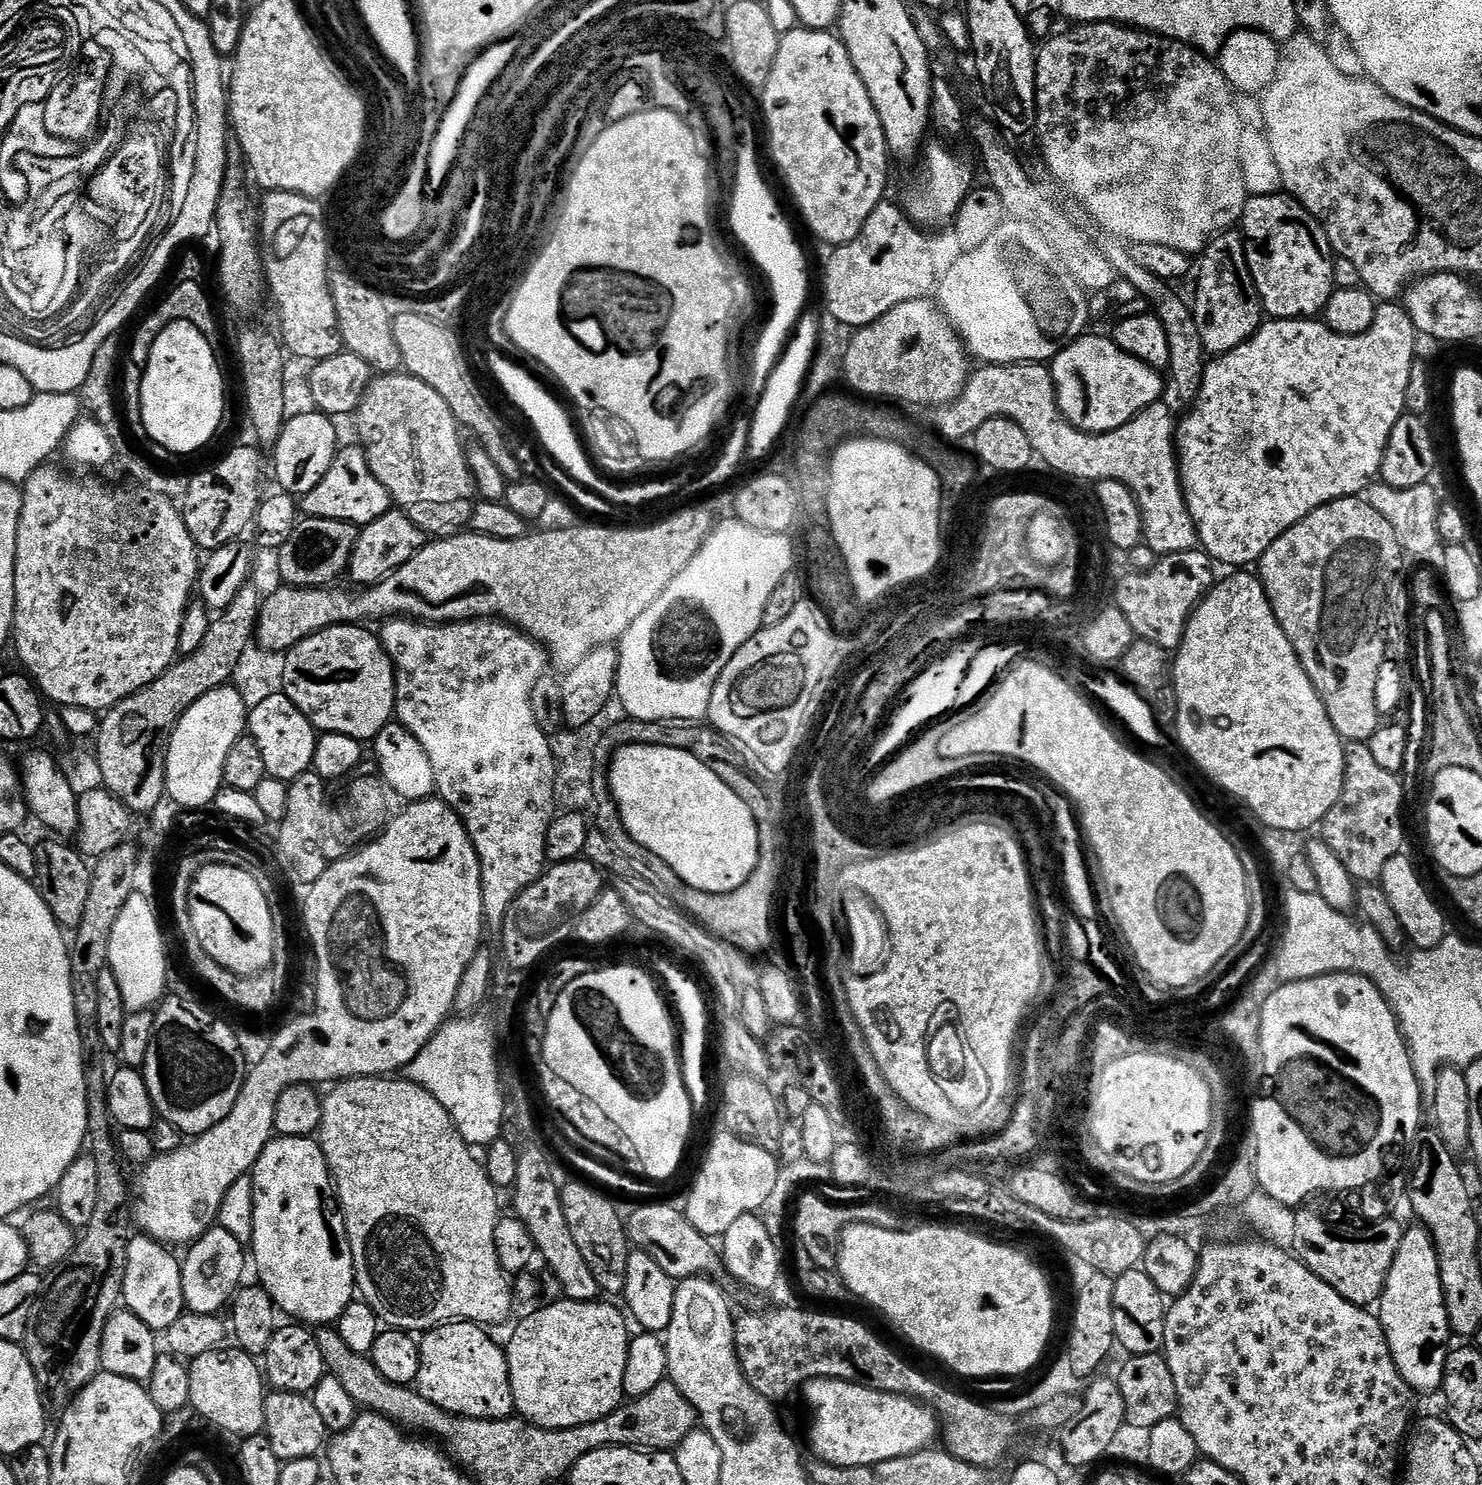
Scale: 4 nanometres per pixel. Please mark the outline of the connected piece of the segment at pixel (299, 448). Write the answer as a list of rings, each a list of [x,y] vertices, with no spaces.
[[[319,410],[300,412],[297,416],[289,415],[284,421],[284,429],[276,439],[276,447],[270,456],[270,468],[276,471],[279,491],[289,492],[290,495],[303,498],[326,478],[326,470],[334,462],[338,451],[336,444],[336,428],[333,417],[325,416]]]

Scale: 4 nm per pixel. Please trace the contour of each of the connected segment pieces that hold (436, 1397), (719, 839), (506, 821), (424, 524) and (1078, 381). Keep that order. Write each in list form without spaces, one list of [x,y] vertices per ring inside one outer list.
[[[457,1320],[429,1328],[419,1337],[420,1365],[414,1387],[426,1402],[471,1420],[506,1420],[516,1412],[505,1349],[484,1332],[479,1324]]]
[[[626,745],[615,752],[608,778],[619,819],[630,838],[662,858],[681,885],[688,885],[699,892],[726,894],[730,890],[738,890],[738,886],[754,874],[760,861],[756,819],[750,806],[714,774],[711,763],[681,748]]]
[[[389,618],[379,625],[378,635],[384,653],[392,660],[392,668],[396,671],[396,711],[395,719],[404,725],[404,729],[426,750],[426,758],[430,758],[430,766],[434,770],[434,782],[439,799],[450,805],[464,823],[470,842],[478,854],[480,877],[482,878],[482,910],[484,922],[489,929],[498,930],[504,925],[506,910],[535,882],[546,869],[546,834],[550,830],[554,817],[558,812],[556,799],[556,759],[552,753],[552,742],[549,733],[543,732],[534,718],[534,710],[530,706],[530,694],[538,681],[546,675],[550,668],[550,657],[543,644],[532,639],[526,632],[520,631],[514,624],[499,618],[481,618],[479,620],[456,620],[453,624],[429,624],[411,618]]]
[[[403,371],[377,375],[362,398],[360,409],[354,413],[355,420],[360,431],[359,443],[370,462],[370,470],[374,478],[386,486],[393,505],[399,511],[405,512],[432,538],[454,536],[469,527],[472,506],[478,496],[476,480],[468,465],[466,443],[460,437],[462,425],[454,418],[446,398],[442,398],[434,386],[426,386],[426,382]]]
[[[1085,334],[1050,361],[1056,401],[1062,414],[1083,432],[1109,432],[1157,403],[1166,380],[1157,369],[1123,352],[1115,339]]]

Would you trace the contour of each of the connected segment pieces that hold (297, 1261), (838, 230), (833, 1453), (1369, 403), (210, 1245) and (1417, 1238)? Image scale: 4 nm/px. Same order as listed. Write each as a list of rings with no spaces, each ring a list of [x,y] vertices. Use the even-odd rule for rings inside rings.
[[[273,1135],[267,1146],[262,1150],[256,1165],[252,1167],[251,1178],[253,1182],[253,1238],[250,1243],[250,1256],[256,1259],[256,1272],[260,1275],[259,1283],[268,1291],[270,1298],[276,1303],[277,1309],[284,1312],[296,1322],[303,1322],[308,1326],[328,1326],[339,1321],[340,1315],[346,1310],[346,1306],[353,1303],[357,1295],[356,1271],[354,1270],[354,1258],[350,1250],[350,1238],[346,1234],[344,1215],[340,1213],[340,1202],[336,1198],[336,1189],[332,1183],[332,1171],[324,1157],[324,1151],[320,1148],[319,1139],[312,1136],[281,1136]]]
[[[803,26],[781,35],[778,58],[774,58],[774,70],[766,78],[762,95],[772,160],[780,167],[809,230],[828,246],[850,242],[860,233],[874,206],[885,199],[890,153],[878,110],[874,110],[874,102],[862,86],[843,40],[835,31]]]
[[[810,1380],[803,1385],[802,1393],[804,1392],[804,1400],[808,1403],[808,1408],[812,1411],[812,1425],[808,1428],[808,1440],[812,1443],[812,1448],[816,1451],[814,1454],[816,1460],[824,1460],[828,1464],[833,1464],[839,1468],[849,1468],[850,1466],[870,1466],[878,1462],[886,1462],[890,1458],[898,1458],[906,1454],[914,1454],[922,1452],[925,1448],[933,1443],[932,1440],[938,1436],[938,1417],[931,1408],[911,1400],[908,1396],[899,1396],[898,1394],[890,1394],[889,1392],[879,1392],[878,1390],[870,1390],[861,1384],[851,1384],[845,1380]]]
[[[1384,302],[1376,309],[1376,317],[1366,330],[1357,336],[1342,336],[1335,342],[1336,360],[1324,360],[1324,332],[1326,328],[1319,319],[1305,318],[1303,320],[1269,319],[1250,339],[1242,342],[1234,350],[1224,356],[1218,356],[1207,361],[1204,377],[1201,380],[1201,390],[1192,401],[1188,416],[1180,416],[1176,430],[1176,451],[1180,462],[1180,485],[1184,488],[1186,506],[1190,510],[1190,518],[1194,518],[1199,547],[1212,557],[1217,565],[1240,564],[1236,566],[1252,566],[1270,550],[1270,546],[1290,526],[1294,526],[1306,514],[1310,514],[1331,500],[1341,500],[1347,496],[1359,497],[1379,477],[1382,458],[1386,450],[1386,442],[1390,438],[1390,430],[1394,430],[1394,422],[1405,415],[1404,403],[1406,386],[1410,381],[1412,364],[1418,360],[1416,340],[1418,333],[1407,310],[1396,302]]]
[[[219,1224],[213,1225],[210,1231],[202,1235],[187,1249],[186,1258],[183,1257],[181,1263],[181,1272],[183,1274],[183,1294],[185,1307],[194,1313],[215,1315],[220,1309],[224,1309],[229,1305],[229,1302],[235,1296],[241,1278],[248,1263],[248,1254],[245,1245],[241,1244],[235,1236],[232,1236],[228,1230],[221,1227]]]
[[[1423,1226],[1415,1227],[1405,1227],[1402,1242],[1398,1242],[1398,1254],[1394,1254],[1390,1274],[1384,1283],[1384,1293],[1378,1301],[1378,1315],[1394,1366],[1409,1389],[1413,1393],[1439,1393],[1444,1386],[1444,1367],[1450,1351],[1448,1315],[1432,1235]]]

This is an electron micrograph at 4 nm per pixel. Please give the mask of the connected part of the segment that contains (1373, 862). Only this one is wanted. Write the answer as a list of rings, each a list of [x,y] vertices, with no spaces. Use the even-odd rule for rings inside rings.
[[[1367,742],[1345,743],[1342,794],[1319,825],[1318,832],[1356,882],[1379,881],[1386,862],[1401,855],[1404,820],[1400,811],[1404,808],[1404,788],[1400,779],[1397,773],[1386,770],[1374,759]]]

